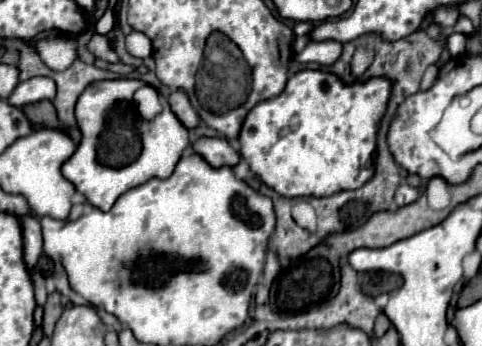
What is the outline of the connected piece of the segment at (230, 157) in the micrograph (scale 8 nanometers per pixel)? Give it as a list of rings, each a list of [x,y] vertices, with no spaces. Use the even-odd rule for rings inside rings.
[[[199,138],[195,142],[195,152],[201,154],[213,168],[239,164],[239,152],[225,138]]]

